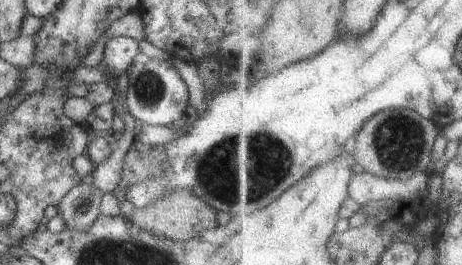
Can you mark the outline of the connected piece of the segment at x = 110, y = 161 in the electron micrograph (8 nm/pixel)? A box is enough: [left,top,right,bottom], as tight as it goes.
[93,70,138,194]

